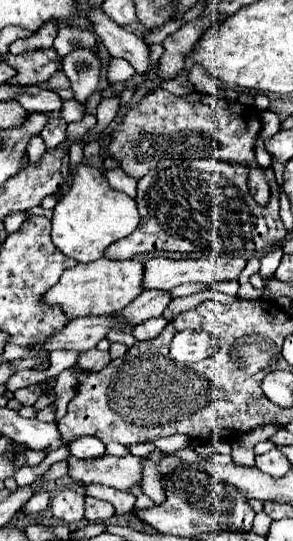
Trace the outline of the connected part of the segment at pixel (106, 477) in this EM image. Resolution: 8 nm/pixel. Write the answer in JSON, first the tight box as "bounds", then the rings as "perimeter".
{"bounds":[68,454,142,489],"perimeter":[[[132,454],[124,457],[102,455],[98,459],[78,459],[68,455],[68,475],[78,483],[100,483],[106,487],[122,489],[136,485],[142,481],[142,457]]]}

